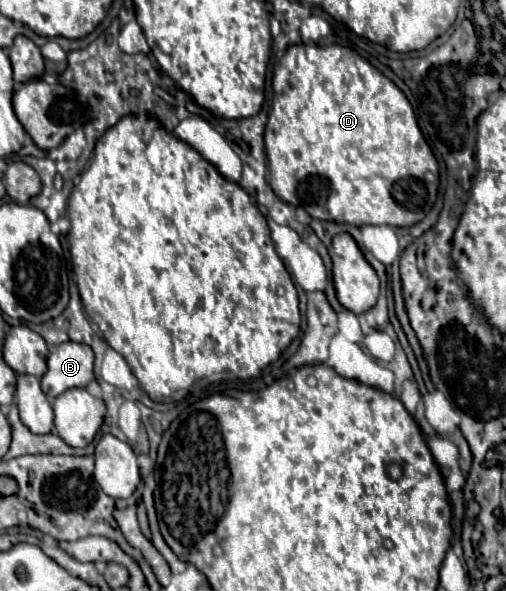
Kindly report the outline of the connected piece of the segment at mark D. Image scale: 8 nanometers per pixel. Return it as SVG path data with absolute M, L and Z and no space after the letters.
M292 44L278 66L274 68L272 78L274 88L274 100L264 132L264 144L266 144L266 158L268 158L268 182L278 198L292 206L302 206L312 218L318 220L334 220L334 222L346 222L352 226L366 226L366 224L390 224L390 226L412 226L420 222L432 208L436 194L438 194L438 162L424 140L420 126L416 122L414 110L404 96L404 92L382 72L378 72L368 60L364 60L358 52L346 46L306 46L306 44Z

